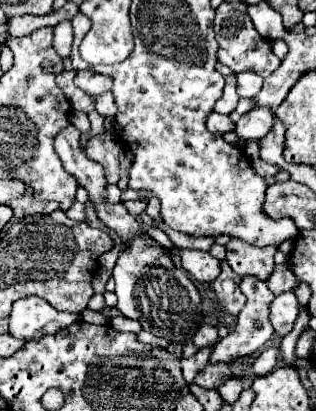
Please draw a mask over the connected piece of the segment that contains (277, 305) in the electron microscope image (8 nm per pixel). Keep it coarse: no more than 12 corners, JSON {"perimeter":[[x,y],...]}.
{"perimeter":[[294,293],[272,301],[270,321],[280,337],[292,331],[298,317]]}

